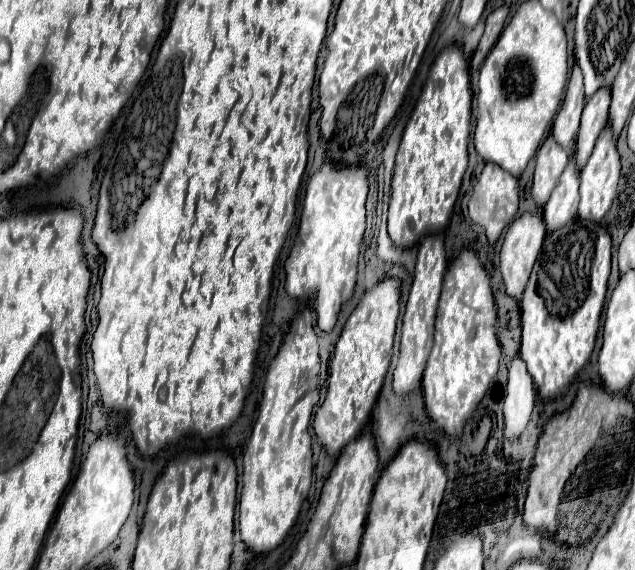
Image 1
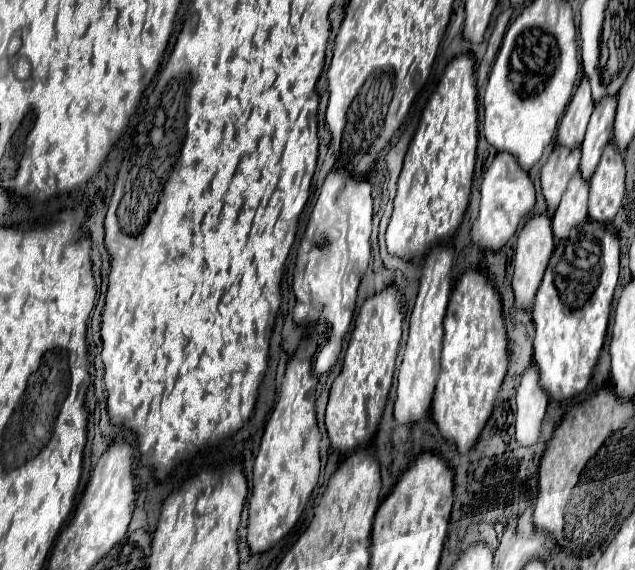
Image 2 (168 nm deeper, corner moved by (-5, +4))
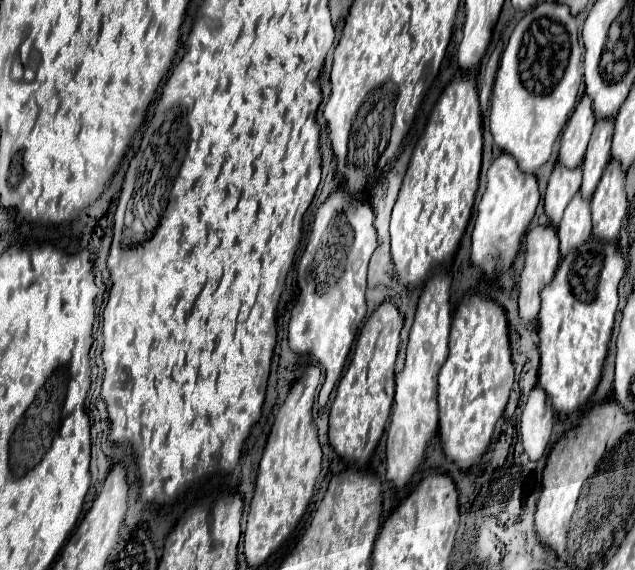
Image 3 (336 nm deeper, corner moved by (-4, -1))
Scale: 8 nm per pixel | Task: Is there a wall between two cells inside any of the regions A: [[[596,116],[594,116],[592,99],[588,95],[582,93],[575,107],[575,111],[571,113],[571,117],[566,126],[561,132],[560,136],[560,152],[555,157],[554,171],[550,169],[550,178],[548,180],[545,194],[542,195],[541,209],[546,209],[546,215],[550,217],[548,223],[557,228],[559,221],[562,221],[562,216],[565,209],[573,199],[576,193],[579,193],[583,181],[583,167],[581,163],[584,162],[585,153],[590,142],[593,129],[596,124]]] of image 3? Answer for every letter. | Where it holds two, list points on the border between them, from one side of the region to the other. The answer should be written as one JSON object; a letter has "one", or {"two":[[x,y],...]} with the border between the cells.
{"A":{"two":[[555,161],[568,168],[580,166]]}}

